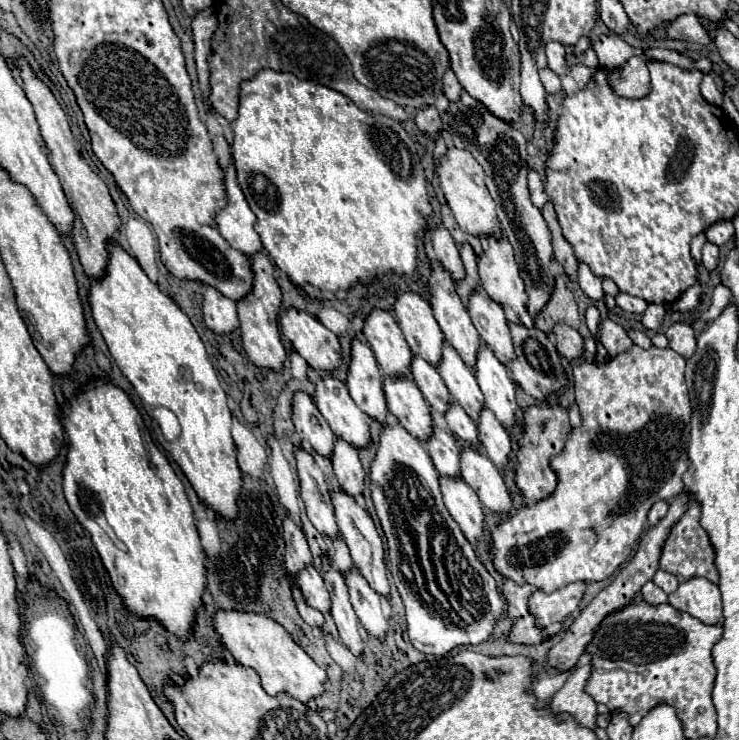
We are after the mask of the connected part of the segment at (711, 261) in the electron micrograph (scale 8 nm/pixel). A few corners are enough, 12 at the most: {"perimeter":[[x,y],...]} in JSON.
{"perimeter":[[707,241],[703,245],[703,267],[713,271],[719,263],[719,247]]}

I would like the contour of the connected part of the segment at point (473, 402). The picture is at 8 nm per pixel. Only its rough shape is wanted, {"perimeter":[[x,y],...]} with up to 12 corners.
{"perimeter":[[447,341],[437,371],[473,421],[483,393],[473,371]]}

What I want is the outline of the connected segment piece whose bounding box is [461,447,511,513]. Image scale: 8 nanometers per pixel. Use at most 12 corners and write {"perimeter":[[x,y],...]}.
{"perimeter":[[461,449],[461,477],[495,513],[511,509],[493,461]]}

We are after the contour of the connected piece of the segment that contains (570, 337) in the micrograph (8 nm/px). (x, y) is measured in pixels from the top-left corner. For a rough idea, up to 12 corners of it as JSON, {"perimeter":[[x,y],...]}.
{"perimeter":[[567,323],[553,327],[557,353],[577,359],[583,353],[583,337]]}

